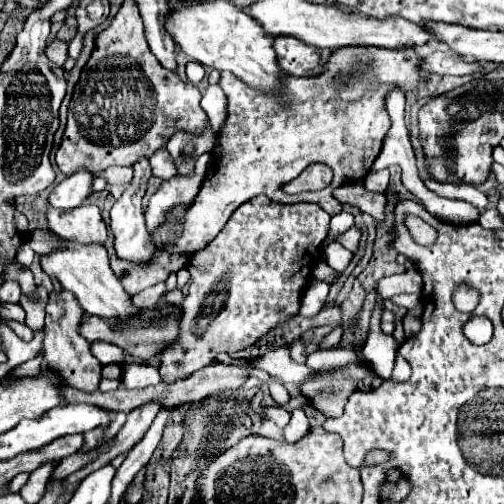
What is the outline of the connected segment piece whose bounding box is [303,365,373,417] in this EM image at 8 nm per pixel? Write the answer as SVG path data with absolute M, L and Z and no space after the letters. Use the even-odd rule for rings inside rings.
M351 365L345 369L323 373L315 381L303 383L303 393L309 397L309 403L315 405L319 411L327 413L329 417L339 417L349 395L355 391L349 377L365 379L369 373L373 371L367 365Z

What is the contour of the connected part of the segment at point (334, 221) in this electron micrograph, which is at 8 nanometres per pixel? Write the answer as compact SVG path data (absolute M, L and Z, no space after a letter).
M342 210L339 214L333 216L330 221L329 235L325 239L325 245L337 239L337 237L347 231L354 225L354 216Z

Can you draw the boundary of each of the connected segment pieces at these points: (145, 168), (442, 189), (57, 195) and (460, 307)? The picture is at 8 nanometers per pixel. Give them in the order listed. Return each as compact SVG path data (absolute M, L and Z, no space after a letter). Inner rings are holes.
M141 157L135 165L133 165L133 179L131 183L125 187L121 199L113 205L111 209L111 233L115 237L115 253L123 259L131 259L131 261L147 261L151 259L151 255L155 251L151 251L149 239L147 239L147 227L145 227L145 217L143 217L143 205L141 199L147 191L149 179L153 177L151 173L151 165L147 157Z
M427 179L425 185L427 185L431 191L439 193L439 195L465 199L465 201L469 201L471 205L475 205L479 211L483 211L485 205L487 205L485 193L481 193L481 191L479 191L477 187L473 187L473 185L451 185L451 183L437 183L437 181L431 181L431 179Z
M77 171L75 175L69 175L57 187L53 187L53 191L47 197L47 203L63 211L75 209L89 199L91 183L93 183L93 175L89 171Z
M461 283L455 291L453 291L453 305L457 307L457 311L461 313L473 313L475 307L479 303L479 291Z

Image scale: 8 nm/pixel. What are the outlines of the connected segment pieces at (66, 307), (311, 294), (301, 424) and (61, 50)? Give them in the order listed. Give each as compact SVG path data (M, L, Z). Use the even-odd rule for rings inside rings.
M51 291L47 299L47 317L45 317L45 339L43 339L43 357L51 369L55 369L69 387L81 391L95 391L101 381L101 363L93 357L89 343L79 335L79 323L85 311L79 307L77 299L69 291Z
M313 281L307 287L307 291L305 291L303 299L301 299L301 311L299 311L299 315L303 315L303 317L315 317L323 309L323 305L327 301L327 295L329 295L329 285L323 283L323 281Z
M298 408L293 411L293 417L289 421L289 425L283 429L285 433L285 441L287 443L297 443L299 439L303 439L309 433L309 421L305 409Z
M53 39L53 41L47 45L45 55L47 55L57 67L63 67L63 63L67 61L67 43L65 43L65 41L59 41L59 39Z

